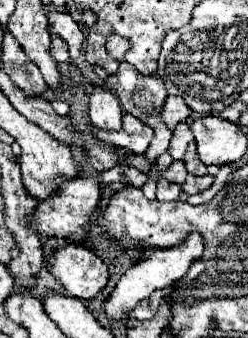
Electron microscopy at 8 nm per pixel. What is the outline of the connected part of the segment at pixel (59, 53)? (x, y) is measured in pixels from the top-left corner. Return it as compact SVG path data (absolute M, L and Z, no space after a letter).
M54 37L52 39L52 55L54 55L54 59L58 61L58 63L64 63L64 61L68 61L68 47L66 47L66 41L64 39L60 39L60 37Z

